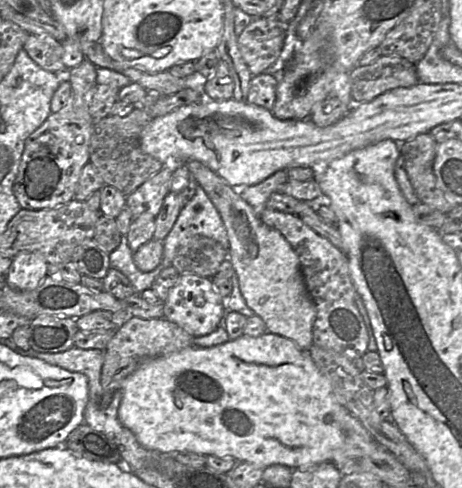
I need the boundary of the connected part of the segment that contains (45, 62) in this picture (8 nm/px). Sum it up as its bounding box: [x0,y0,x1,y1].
[22,34,67,72]

